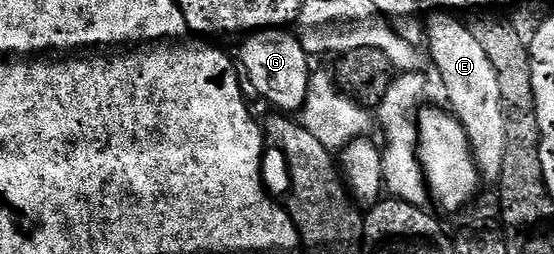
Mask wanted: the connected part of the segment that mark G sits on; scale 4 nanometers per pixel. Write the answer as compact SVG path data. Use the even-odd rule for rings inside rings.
M284 28L267 29L254 32L244 38L245 46L241 49L239 65L244 76L274 105L274 110L284 111L286 114L296 114L307 99L309 91L310 54L305 52L300 40L292 32ZM245 68L245 69L244 69ZM246 73L246 74L245 74Z

